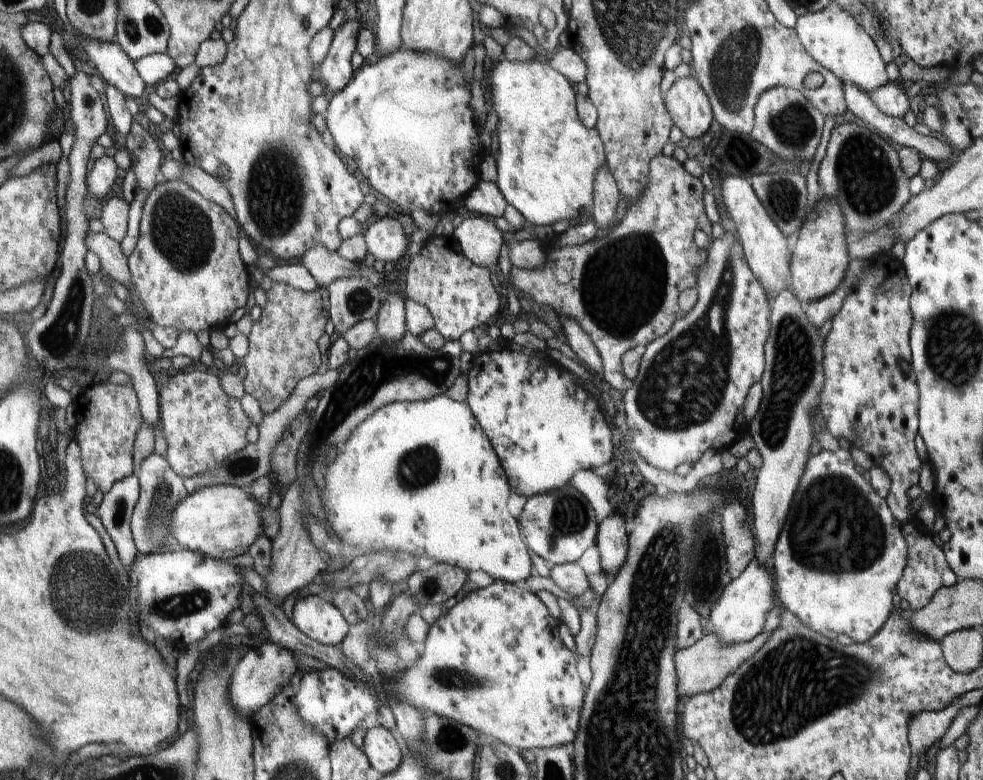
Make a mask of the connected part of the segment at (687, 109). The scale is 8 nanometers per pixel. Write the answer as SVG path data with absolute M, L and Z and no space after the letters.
M694 77L676 78L664 94L664 104L673 124L688 138L700 138L710 130L713 112L700 83Z

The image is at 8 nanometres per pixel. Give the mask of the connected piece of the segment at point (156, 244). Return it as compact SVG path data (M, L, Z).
M158 181L142 207L136 248L127 256L134 290L144 303L150 320L180 332L224 330L231 323L234 310L244 308L248 300L250 274L239 255L240 237L240 227L234 216L200 196L186 181Z

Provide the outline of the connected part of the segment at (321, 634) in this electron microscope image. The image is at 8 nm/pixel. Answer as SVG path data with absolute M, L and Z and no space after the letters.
M315 591L295 602L291 621L300 632L323 645L338 646L351 627L342 613L333 604L318 597Z

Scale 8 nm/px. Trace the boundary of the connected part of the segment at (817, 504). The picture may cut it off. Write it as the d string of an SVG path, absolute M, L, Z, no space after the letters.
M839 448L836 452L822 450L817 455L810 455L805 471L800 479L796 494L790 503L786 522L780 531L780 536L775 544L772 556L774 562L775 592L781 605L794 616L797 616L808 628L822 634L824 630L834 630L837 634L850 636L855 643L863 643L870 640L888 620L894 606L892 596L896 593L896 585L906 568L908 560L907 544L902 536L901 526L893 517L888 508L886 499L876 494L872 485L864 479L863 474L856 470L856 463L850 455L850 450Z

